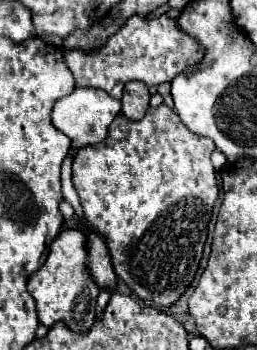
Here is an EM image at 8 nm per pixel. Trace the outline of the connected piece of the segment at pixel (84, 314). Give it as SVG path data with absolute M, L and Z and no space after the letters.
M62 228L58 240L52 242L50 254L44 262L44 266L34 272L28 280L28 292L36 300L38 308L38 320L46 328L52 328L56 322L64 322L72 332L76 334L86 334L90 332L94 324L94 308L96 308L96 298L98 298L98 286L86 274L86 238L78 230L68 230Z

